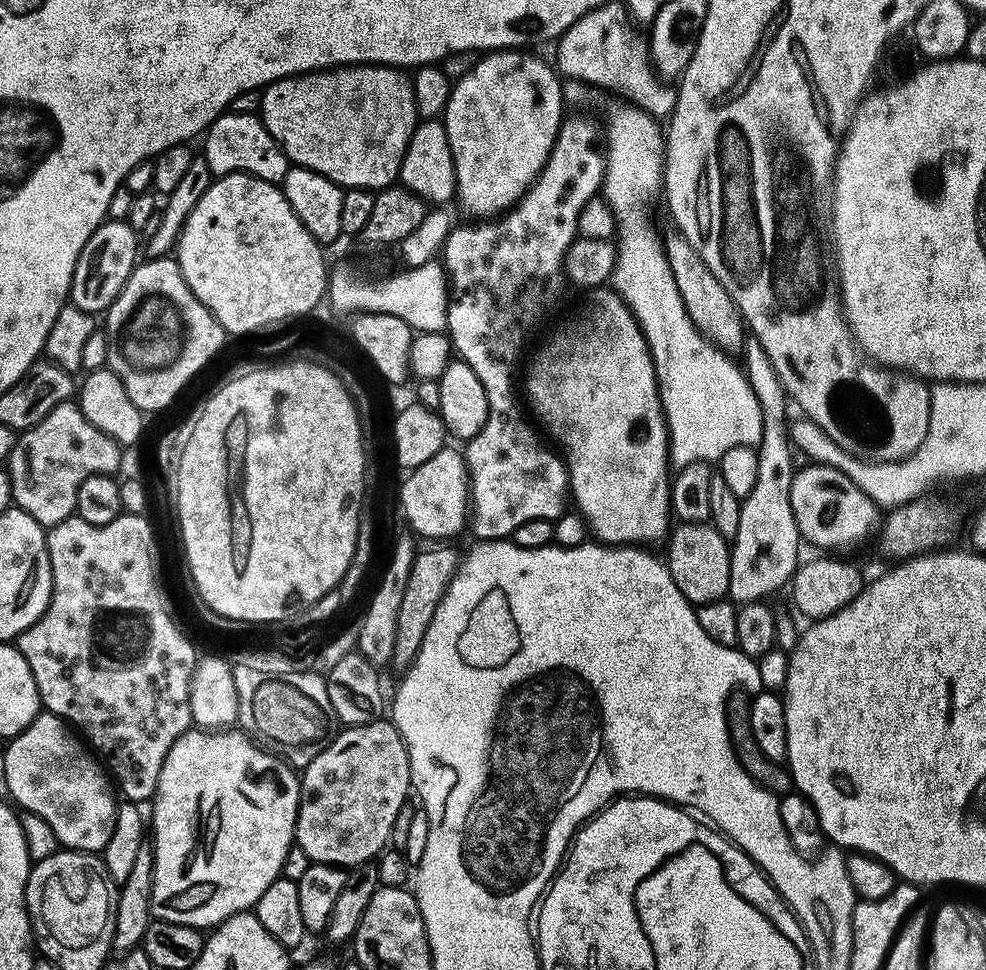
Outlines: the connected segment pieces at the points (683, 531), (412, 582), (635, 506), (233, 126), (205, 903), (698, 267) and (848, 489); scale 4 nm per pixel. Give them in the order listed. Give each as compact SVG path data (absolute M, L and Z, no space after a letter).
M677 523L667 537L668 556L666 563L678 590L694 606L722 600L728 596L730 586L731 552L730 542L718 534L711 523L682 524Z
M428 546L428 549L417 551L414 562L410 566L410 578L406 578L406 590L402 590L402 606L398 606L398 634L394 638L394 654L391 667L397 668L400 674L408 671L418 650L422 646L422 638L434 618L434 610L442 602L456 569L460 567L461 553L456 553L452 546Z
M596 290L591 293L588 305L581 316L576 316L565 328L560 328L540 349L536 357L528 364L528 377L522 380L522 392L526 397L527 407L532 407L531 415L544 423L543 431L553 436L564 447L562 459L568 465L568 480L570 483L570 496L575 507L584 522L588 526L589 533L601 544L613 546L653 546L665 539L670 532L670 517L672 516L672 503L670 502L670 457L668 455L668 427L660 401L660 384L656 381L656 371L652 355L648 349L646 338L640 329L640 323L634 318L634 314L626 306L626 302L615 290Z
M229 110L217 118L215 124L208 127L208 131L203 133L203 140L202 154L210 166L213 177L245 172L263 180L280 182L288 173L290 167L288 156L280 143L268 133L259 115L238 114Z
M190 730L166 754L156 794L150 801L155 919L212 930L231 916L255 909L258 898L266 894L266 886L281 879L286 854L296 839L300 776L287 760L277 753L276 757L263 752L259 746L251 735L240 730Z
M678 230L671 231L665 231L662 236L664 253L666 262L670 262L678 294L682 294L682 306L686 306L694 326L711 344L729 354L739 353L744 347L746 325L732 295L726 290L726 286L722 286L722 282L718 282L718 278L714 278L710 266L706 266L706 262L698 254L698 250L690 246L688 239Z
M815 462L805 465L805 468L800 466L795 469L789 498L794 522L805 545L813 544L820 548L816 550L852 548L862 543L872 531L872 535L877 531L882 520L881 509L873 500L866 498L858 486L854 486L854 482L850 482L842 470Z

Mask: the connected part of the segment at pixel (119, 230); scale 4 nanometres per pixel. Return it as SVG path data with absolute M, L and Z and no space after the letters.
M105 219L104 223L90 234L86 246L78 254L78 262L74 266L74 278L68 291L70 302L78 310L86 310L93 314L103 314L122 294L122 286L130 278L134 265L137 263L136 240L138 233L128 225L127 219Z

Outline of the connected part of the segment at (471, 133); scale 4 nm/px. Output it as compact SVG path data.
M492 50L481 55L479 62L466 74L466 78L452 85L450 102L446 106L442 123L456 171L455 199L472 218L496 218L515 208L528 193L528 187L538 179L552 153L560 126L566 119L565 93L561 77L551 67L547 68L528 50Z

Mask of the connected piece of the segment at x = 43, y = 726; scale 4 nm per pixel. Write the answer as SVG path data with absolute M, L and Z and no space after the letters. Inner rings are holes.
M43 710L37 714L34 722L30 722L30 726L26 726L24 732L11 737L7 744L8 749L4 752L4 784L8 787L7 795L21 809L24 807L25 813L42 818L42 822L54 830L57 845L74 852L103 853L104 847L110 842L110 834L114 834L118 800L114 795L113 781L102 767L101 761L73 735L65 721L54 713Z

